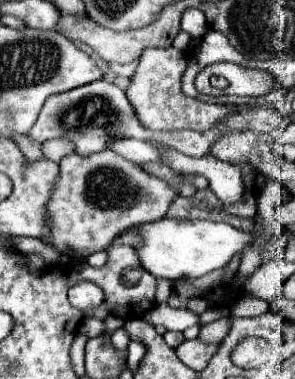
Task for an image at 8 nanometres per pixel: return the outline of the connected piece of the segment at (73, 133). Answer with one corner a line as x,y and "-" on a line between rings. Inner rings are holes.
104,79
76,87
66,93
58,93
46,99
38,121
34,127
26,133
32,141
44,143
48,139
66,139
72,141
76,147
78,155
90,155
102,149
110,147
110,141
114,137
134,137
134,139
144,139
144,141
156,141
166,147
172,147
184,155
190,157
204,157
210,153
210,145
222,137
222,133
232,133
234,129
254,129
258,133
268,131
270,127
270,113
272,109
268,107
252,107
248,113
238,113
238,115
228,115
220,119
212,129
206,133
194,133
190,129
180,129
180,131
150,131
142,129
142,123
138,121
134,107
130,107
130,101
122,89
118,89
114,83
108,83

